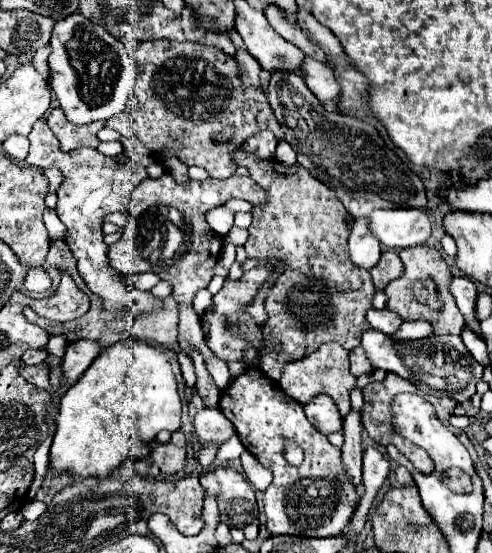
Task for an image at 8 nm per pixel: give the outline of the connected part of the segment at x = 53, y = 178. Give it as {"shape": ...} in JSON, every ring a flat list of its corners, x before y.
{"shape":[[54,168,42,170,42,174,44,174,46,180,48,180,48,190,50,190,50,192,56,192,56,190,58,190,58,184,62,182,62,174,60,174,58,170,54,170]]}

